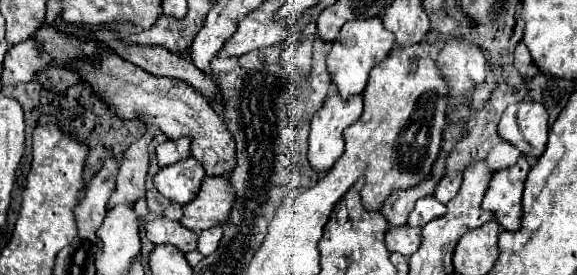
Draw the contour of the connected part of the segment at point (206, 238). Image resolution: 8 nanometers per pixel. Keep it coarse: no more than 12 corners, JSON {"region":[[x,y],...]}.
{"region":[[220,227],[198,233],[198,247],[204,257],[218,247],[222,229]]}

